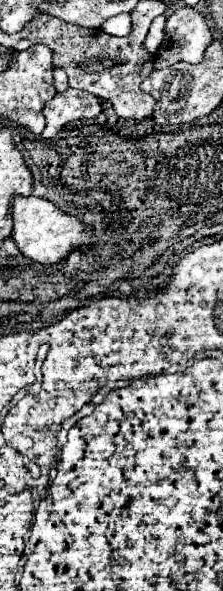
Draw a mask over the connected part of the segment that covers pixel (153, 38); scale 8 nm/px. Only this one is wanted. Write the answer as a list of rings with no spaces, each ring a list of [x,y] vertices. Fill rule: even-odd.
[[[160,16],[160,18],[154,18],[150,30],[148,30],[148,36],[144,40],[144,46],[148,50],[150,56],[154,56],[154,52],[158,50],[160,42],[162,42],[162,36],[164,36],[164,24],[166,24],[166,18]]]

